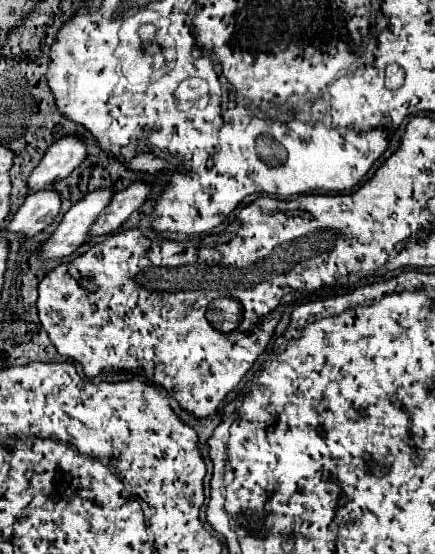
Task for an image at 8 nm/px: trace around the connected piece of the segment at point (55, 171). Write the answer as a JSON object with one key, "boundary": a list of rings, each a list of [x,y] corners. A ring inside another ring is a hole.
{"boundary":[[[67,136],[51,144],[37,164],[37,168],[27,178],[27,188],[31,192],[45,190],[59,180],[67,178],[87,156],[87,146],[83,140]]]}

